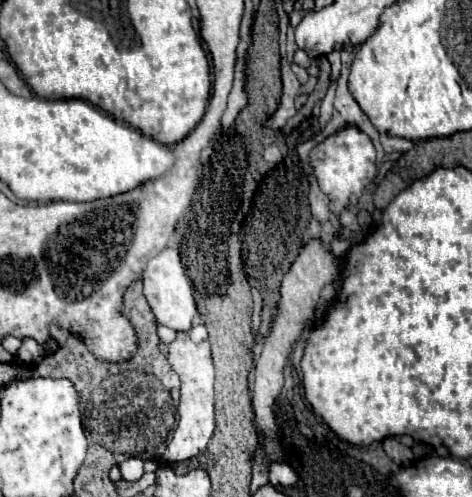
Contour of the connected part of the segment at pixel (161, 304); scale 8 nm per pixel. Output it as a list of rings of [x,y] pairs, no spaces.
[[[180,247],[176,249],[164,249],[160,255],[148,261],[148,267],[144,269],[144,295],[148,299],[148,305],[160,325],[166,325],[180,331],[190,331],[196,323],[208,323],[208,319],[202,319],[202,315],[196,311],[196,297],[194,297],[194,283],[190,279],[188,269],[184,267],[184,259],[180,255]]]

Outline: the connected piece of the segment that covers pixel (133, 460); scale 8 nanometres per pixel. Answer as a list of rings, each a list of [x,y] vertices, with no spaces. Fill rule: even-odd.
[[[128,457],[120,463],[120,471],[126,481],[138,481],[144,475],[144,461],[140,457]]]

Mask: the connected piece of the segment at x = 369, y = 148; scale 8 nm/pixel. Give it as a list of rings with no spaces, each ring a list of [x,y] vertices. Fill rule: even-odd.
[[[346,125],[340,133],[334,133],[316,149],[312,149],[310,163],[318,177],[320,189],[330,197],[330,211],[336,217],[340,217],[340,213],[350,205],[358,203],[358,199],[362,197],[362,191],[376,179],[376,173],[378,173],[376,149],[372,141],[362,131],[350,125]]]

